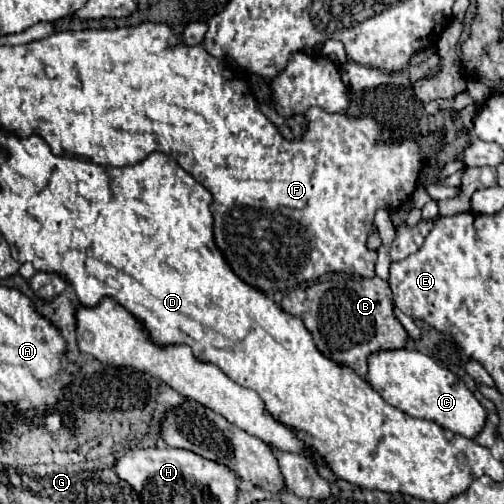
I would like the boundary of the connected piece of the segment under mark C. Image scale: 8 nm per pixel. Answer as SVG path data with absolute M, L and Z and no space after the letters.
M383 350L379 354L371 354L369 358L369 384L383 396L383 400L401 412L413 418L431 420L459 436L475 438L487 420L487 410L473 396L473 392L465 386L461 378L457 378L447 368L439 366L433 358L421 354L419 350Z

